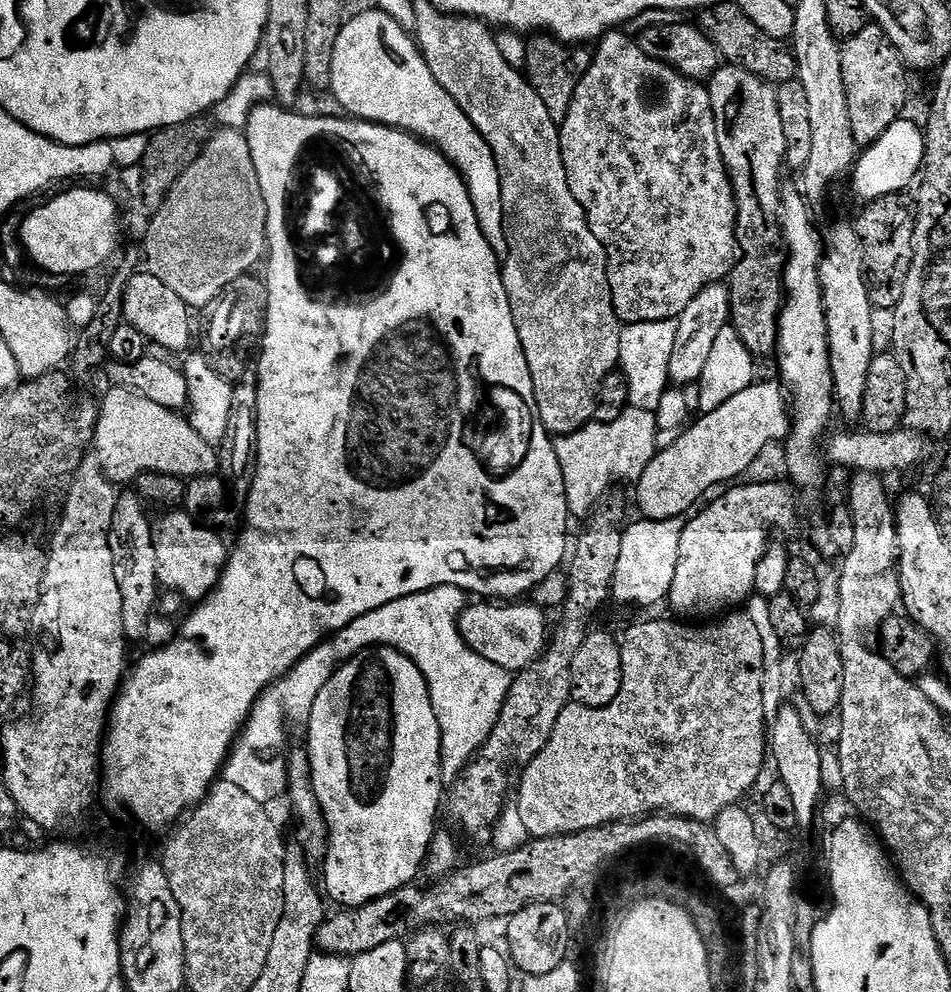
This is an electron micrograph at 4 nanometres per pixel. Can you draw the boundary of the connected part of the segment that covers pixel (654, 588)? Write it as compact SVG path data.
M675 516L669 520L640 518L637 524L629 523L625 527L622 555L618 557L618 570L614 570L612 583L612 600L615 603L637 604L640 608L648 608L651 604L663 605L667 601L668 591L674 582L674 570L678 570L678 546L682 546L682 530L685 523L684 516Z

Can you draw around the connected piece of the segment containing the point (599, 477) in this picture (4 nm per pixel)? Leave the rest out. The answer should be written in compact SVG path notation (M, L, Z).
M688 386L683 391L661 392L660 405L656 407L655 412L629 406L622 414L622 418L618 418L618 422L609 424L593 422L585 424L576 432L555 437L558 466L562 466L562 482L566 486L566 506L569 517L591 516L601 501L613 491L612 483L615 480L639 481L646 466L650 466L658 451L656 424L664 432L679 433L689 423L688 408L694 412L692 414L700 412L699 387Z

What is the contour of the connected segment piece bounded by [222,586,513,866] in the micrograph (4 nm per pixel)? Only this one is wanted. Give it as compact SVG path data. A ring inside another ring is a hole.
M438 586L425 592L410 594L406 598L398 598L394 602L386 602L386 606L378 606L378 610L370 610L370 614L362 614L362 618L354 618L350 626L329 636L310 655L300 659L283 679L272 684L256 700L247 724L244 725L236 743L232 745L228 762L224 765L222 779L230 782L230 786L240 787L246 794L250 794L250 798L254 798L254 802L265 806L271 805L271 800L278 799L288 788L288 804L292 807L293 818L296 819L295 839L309 865L323 865L328 853L328 827L314 794L314 782L307 751L300 750L288 760L288 724L307 725L309 716L313 712L314 699L318 698L323 686L326 686L341 665L348 660L353 660L360 653L367 652L369 648L393 648L406 654L406 658L410 658L426 678L426 686L430 690L430 702L434 706L434 714L438 714L438 726L442 738L440 775L445 781L455 781L476 755L476 751L484 745L490 730L494 730L494 722L498 722L498 714L506 702L506 694L513 682L513 677L506 670L502 670L502 666L494 666L494 662L486 662L482 654L474 654L474 650L466 646L460 633L460 616L465 607L465 592L454 586Z

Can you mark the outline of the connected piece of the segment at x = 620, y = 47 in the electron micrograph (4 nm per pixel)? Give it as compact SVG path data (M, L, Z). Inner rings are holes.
M627 31L606 32L595 45L592 64L578 82L578 90L574 90L574 98L570 102L570 110L559 129L562 166L566 166L570 190L574 190L574 198L578 198L582 206L590 230L594 230L594 238L598 238L598 242L602 242L608 252L608 281L614 310L621 325L675 320L684 313L686 306L690 306L690 302L694 302L694 298L703 288L727 281L731 277L738 259L736 195L732 189L732 177L728 175L728 167L724 165L722 150L718 150L714 110L710 106L710 94L703 83L690 80L681 72L676 72L670 66L647 56Z

